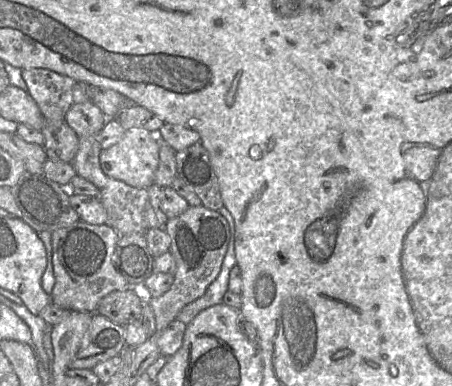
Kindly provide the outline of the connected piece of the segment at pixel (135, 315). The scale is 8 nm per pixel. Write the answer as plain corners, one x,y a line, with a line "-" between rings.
135,288
115,290
103,297
96,313
107,317
115,324
126,326
138,319
143,310
143,300

